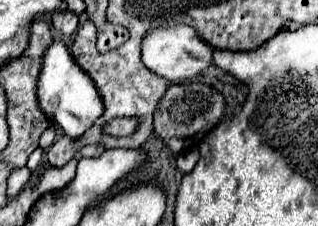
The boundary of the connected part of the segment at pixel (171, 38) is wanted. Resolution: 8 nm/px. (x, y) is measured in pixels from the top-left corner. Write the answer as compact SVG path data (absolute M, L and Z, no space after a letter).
M169 25L169 27L159 27L153 29L145 39L143 39L143 49L141 49L141 59L149 71L155 75L167 79L169 83L183 83L199 73L203 73L209 65L213 65L213 47L203 41L197 31L189 25Z

